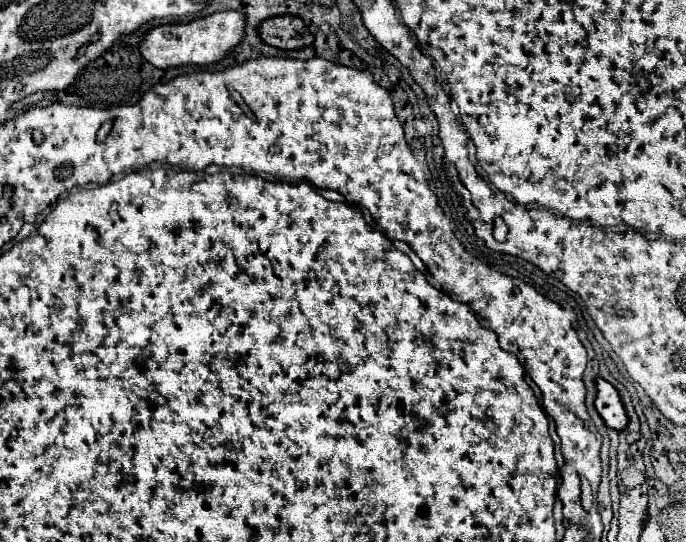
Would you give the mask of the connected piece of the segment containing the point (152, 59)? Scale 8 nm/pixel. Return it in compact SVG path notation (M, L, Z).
M220 11L190 23L158 25L152 27L140 41L140 55L158 69L178 67L178 65L210 65L220 61L234 49L244 35L244 15L238 11Z

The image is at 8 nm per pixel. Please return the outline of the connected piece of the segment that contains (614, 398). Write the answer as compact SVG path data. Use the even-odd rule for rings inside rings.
M602 377L596 379L596 389L598 389L596 411L604 419L606 427L622 431L628 423L628 415L626 415L626 409L622 405L622 399L620 399L618 391L608 381L604 381Z

